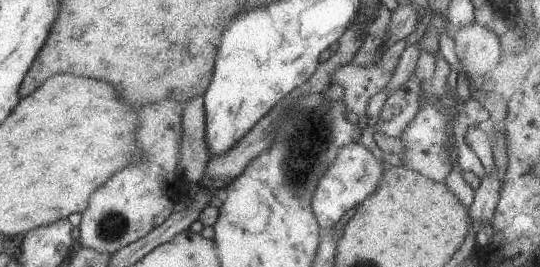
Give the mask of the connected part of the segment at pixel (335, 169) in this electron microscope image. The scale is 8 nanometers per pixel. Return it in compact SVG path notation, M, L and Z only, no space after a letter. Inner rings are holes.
M360 142L342 146L336 158L333 158L329 169L326 169L321 176L311 198L313 213L316 215L322 230L334 226L348 210L352 210L354 206L364 202L366 197L377 189L384 167L381 159L374 156L372 151Z

